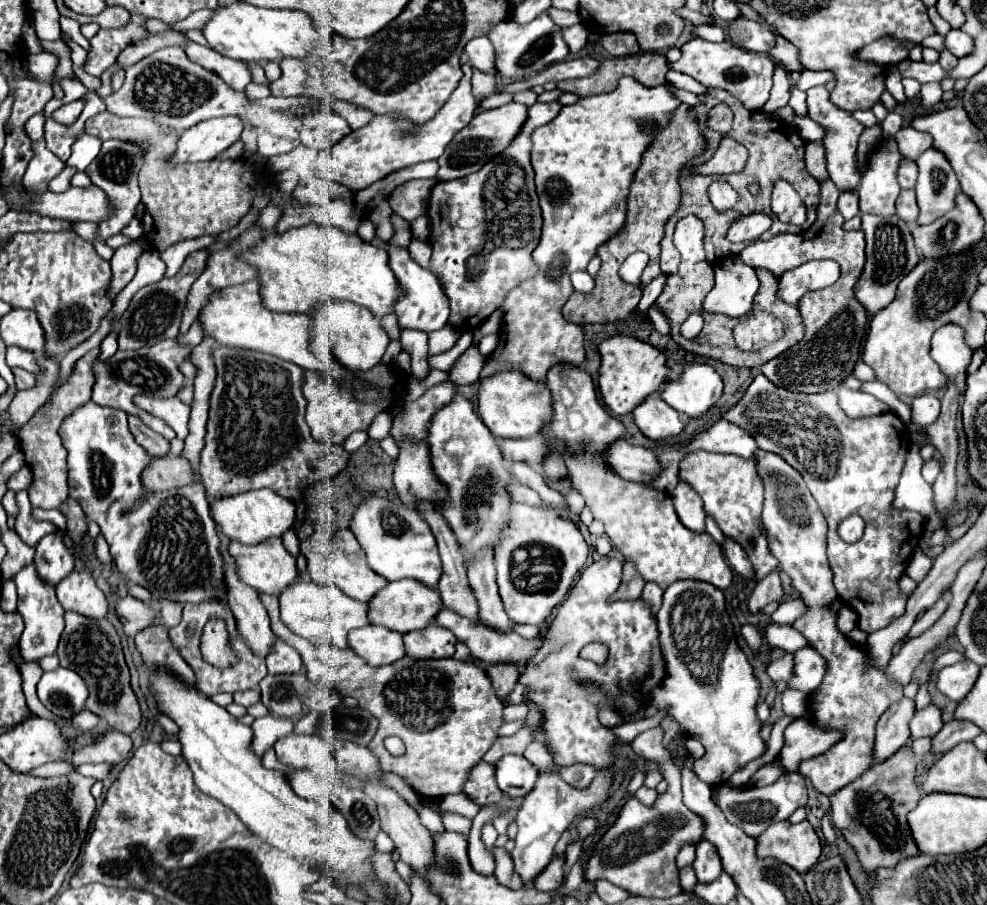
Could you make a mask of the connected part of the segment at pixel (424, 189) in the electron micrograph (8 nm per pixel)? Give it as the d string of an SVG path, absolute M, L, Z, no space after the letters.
M435 178L409 180L401 186L397 186L397 190L393 190L393 194L389 198L389 206L393 208L395 214L399 214L409 224L413 224L413 220L427 214L427 198L429 198L429 192L435 186L435 182L437 182Z

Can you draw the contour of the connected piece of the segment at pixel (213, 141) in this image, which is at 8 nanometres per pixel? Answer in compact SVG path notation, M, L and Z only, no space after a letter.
M221 116L195 124L195 128L185 130L177 140L177 150L169 158L169 164L201 162L213 160L217 154L227 150L235 140L239 140L245 124L239 116Z

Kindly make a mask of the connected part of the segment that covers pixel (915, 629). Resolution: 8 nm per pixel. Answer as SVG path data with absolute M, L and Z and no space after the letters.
M940 598L933 607L928 609L921 618L915 621L907 636L901 640L902 644L905 644L912 638L919 636L925 630L930 628L935 622L939 620L946 609L947 605L945 601Z

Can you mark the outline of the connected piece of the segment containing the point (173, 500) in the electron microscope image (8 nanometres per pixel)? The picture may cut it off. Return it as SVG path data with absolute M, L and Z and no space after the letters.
M89 400L63 420L59 434L67 446L69 498L77 500L83 512L99 524L119 572L157 598L181 604L207 598L227 602L219 532L209 514L203 484L149 492L141 482L141 472L151 458L131 436L123 410L103 408Z

